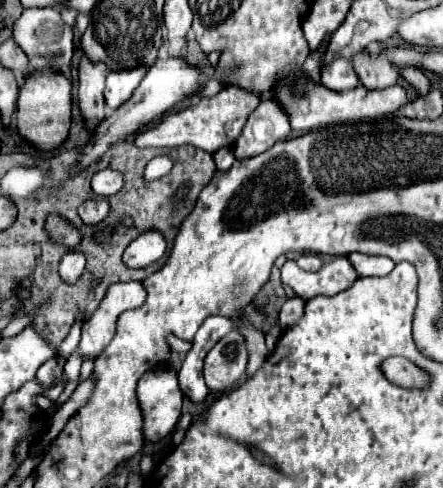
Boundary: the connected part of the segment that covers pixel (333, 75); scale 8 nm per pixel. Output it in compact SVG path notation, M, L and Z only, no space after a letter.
M335 59L331 65L327 65L321 71L321 83L329 87L331 91L351 91L359 87L359 77L353 71L351 61L347 59Z

